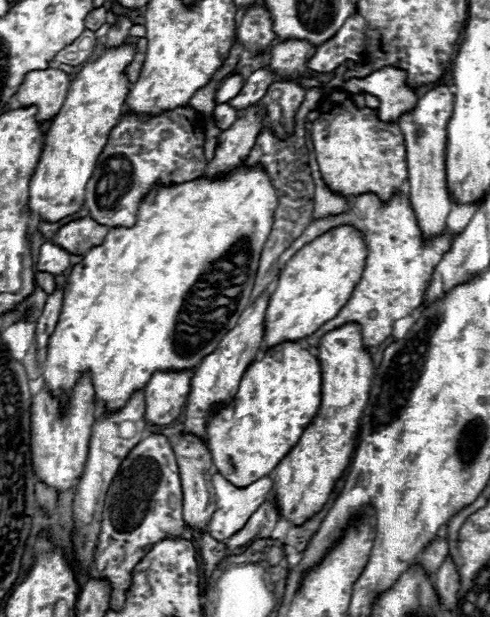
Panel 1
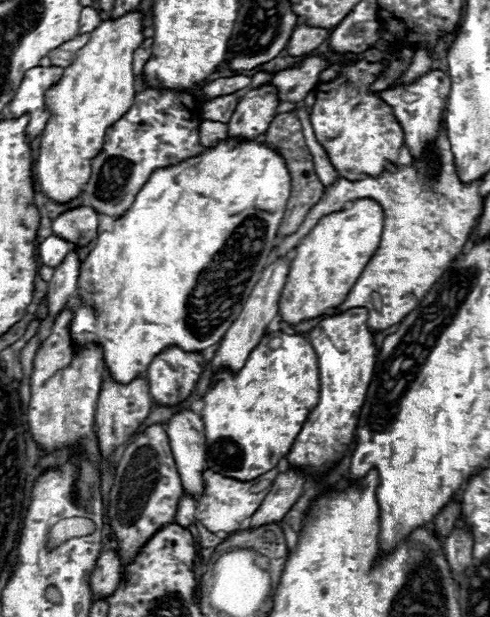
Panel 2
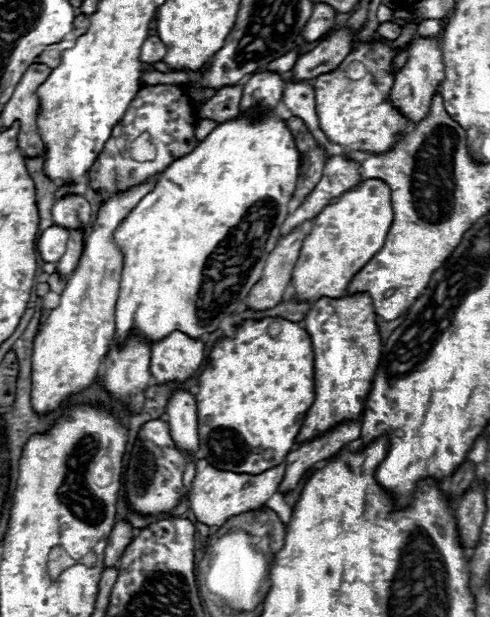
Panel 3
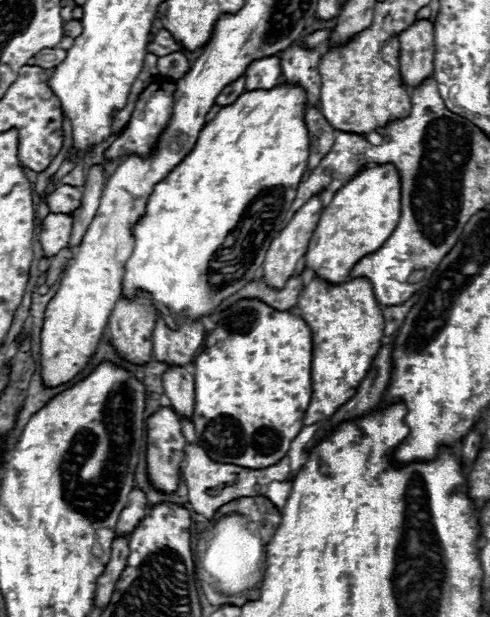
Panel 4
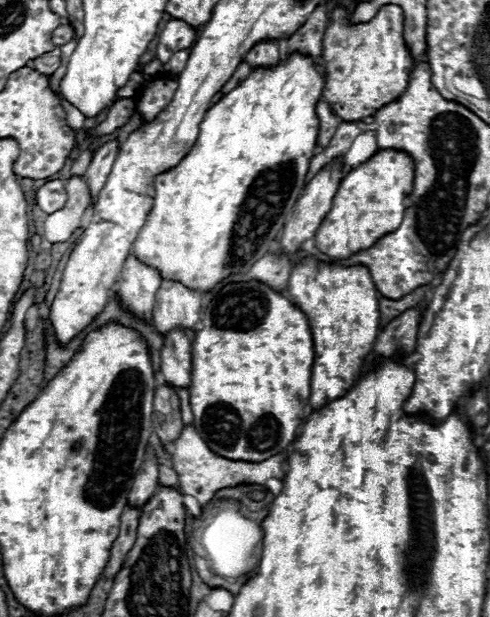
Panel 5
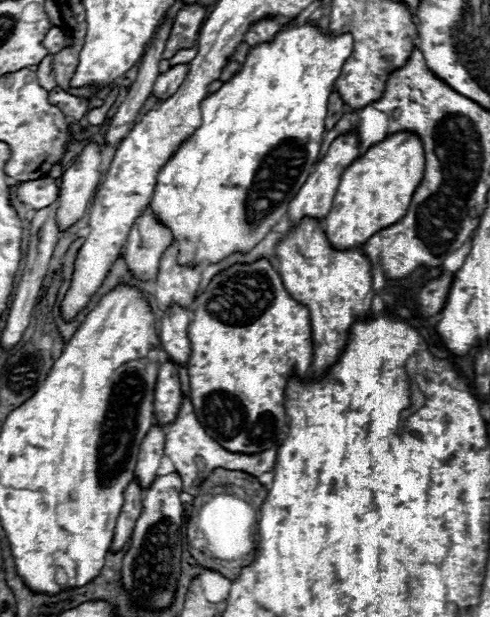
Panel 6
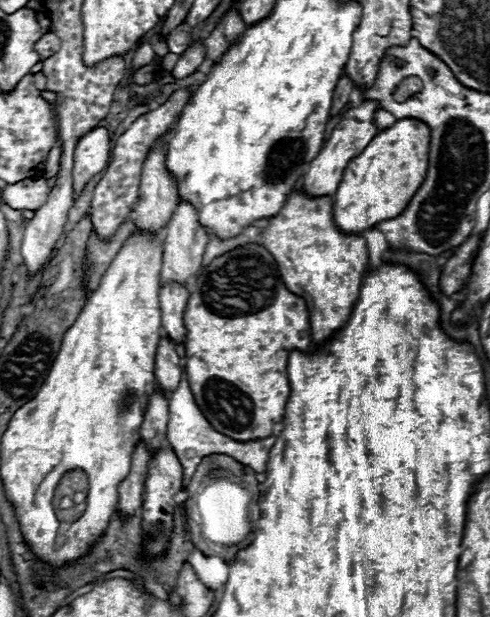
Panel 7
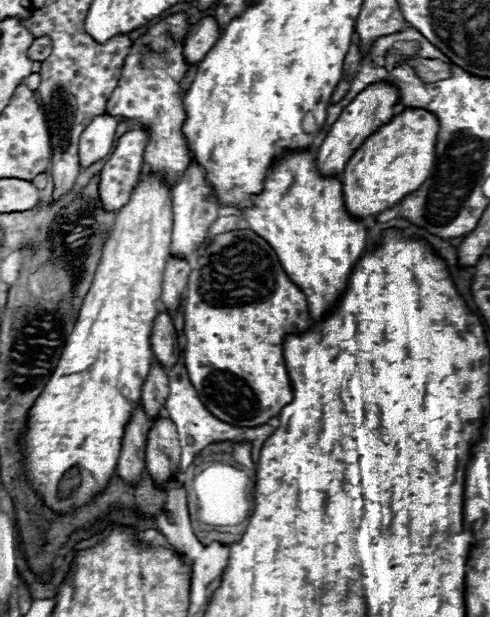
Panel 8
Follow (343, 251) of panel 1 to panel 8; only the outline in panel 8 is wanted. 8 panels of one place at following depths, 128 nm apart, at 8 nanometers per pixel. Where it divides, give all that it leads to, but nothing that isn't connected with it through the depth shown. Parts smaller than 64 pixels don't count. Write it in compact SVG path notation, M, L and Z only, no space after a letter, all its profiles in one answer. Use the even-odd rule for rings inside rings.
M406 108L368 136L342 172L346 208L350 208L350 214L356 218L380 214L406 194L418 190L434 164L438 130L440 122L432 112L424 108Z

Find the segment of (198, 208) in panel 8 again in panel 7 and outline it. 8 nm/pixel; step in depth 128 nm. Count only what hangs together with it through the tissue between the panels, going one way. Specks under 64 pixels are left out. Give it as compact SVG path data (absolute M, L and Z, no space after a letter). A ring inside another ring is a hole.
M178 202L178 206L176 206L176 210L174 210L172 218L168 220L166 230L164 230L164 256L162 256L160 282L162 284L168 284L168 282L186 284L188 278L200 270L208 238L210 236L208 236L206 228L202 228L198 222L196 208L190 202Z

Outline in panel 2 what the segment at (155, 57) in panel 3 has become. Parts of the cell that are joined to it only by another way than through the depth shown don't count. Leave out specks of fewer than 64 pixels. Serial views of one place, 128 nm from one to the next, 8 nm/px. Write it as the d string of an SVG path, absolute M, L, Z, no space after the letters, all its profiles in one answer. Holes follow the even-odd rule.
M146 40L142 44L142 48L138 48L138 52L134 52L134 74L140 74L144 70L144 64L150 60L152 56L152 40Z

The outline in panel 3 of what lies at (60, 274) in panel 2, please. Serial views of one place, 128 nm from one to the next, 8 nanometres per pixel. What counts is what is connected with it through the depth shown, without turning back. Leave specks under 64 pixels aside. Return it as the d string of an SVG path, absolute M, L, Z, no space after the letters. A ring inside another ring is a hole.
M72 230L70 232L70 240L66 244L66 252L60 258L60 262L56 264L56 268L58 268L58 272L62 276L68 276L76 268L76 264L80 260L80 254L82 254L82 248L84 248L84 240L86 240L86 232L84 230Z

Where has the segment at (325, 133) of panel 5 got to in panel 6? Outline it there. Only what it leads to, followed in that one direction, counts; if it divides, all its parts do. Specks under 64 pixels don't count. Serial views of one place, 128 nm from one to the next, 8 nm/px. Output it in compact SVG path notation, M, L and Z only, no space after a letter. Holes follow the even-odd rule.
M332 92L332 94L330 94L330 100L328 100L328 116L326 116L326 120L324 120L326 130L330 130L330 128L340 120L340 116L342 116L344 112L346 112L344 100L340 98L338 92Z

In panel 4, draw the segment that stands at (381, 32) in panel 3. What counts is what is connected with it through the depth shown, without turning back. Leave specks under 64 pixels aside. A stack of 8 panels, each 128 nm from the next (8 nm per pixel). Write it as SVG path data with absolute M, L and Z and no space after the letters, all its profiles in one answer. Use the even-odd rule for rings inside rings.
M416 20L399 36L400 68L408 88L434 72L434 28L430 20Z

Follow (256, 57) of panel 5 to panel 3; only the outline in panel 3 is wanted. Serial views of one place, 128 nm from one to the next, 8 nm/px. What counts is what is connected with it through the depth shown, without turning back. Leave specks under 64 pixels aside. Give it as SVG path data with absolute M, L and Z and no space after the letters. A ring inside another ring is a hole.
M254 72L244 84L240 112L246 108L254 108L254 104L262 104L262 108L274 108L284 94L284 80L278 72Z

